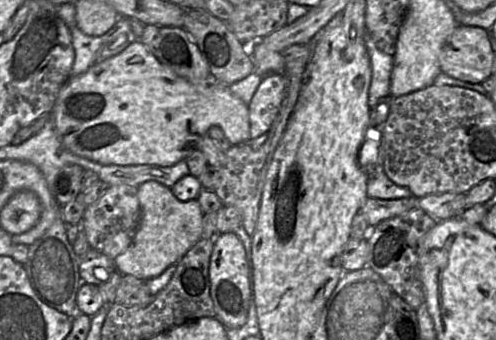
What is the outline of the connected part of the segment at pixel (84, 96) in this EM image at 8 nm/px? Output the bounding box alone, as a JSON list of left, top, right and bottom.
[51,40,251,166]

